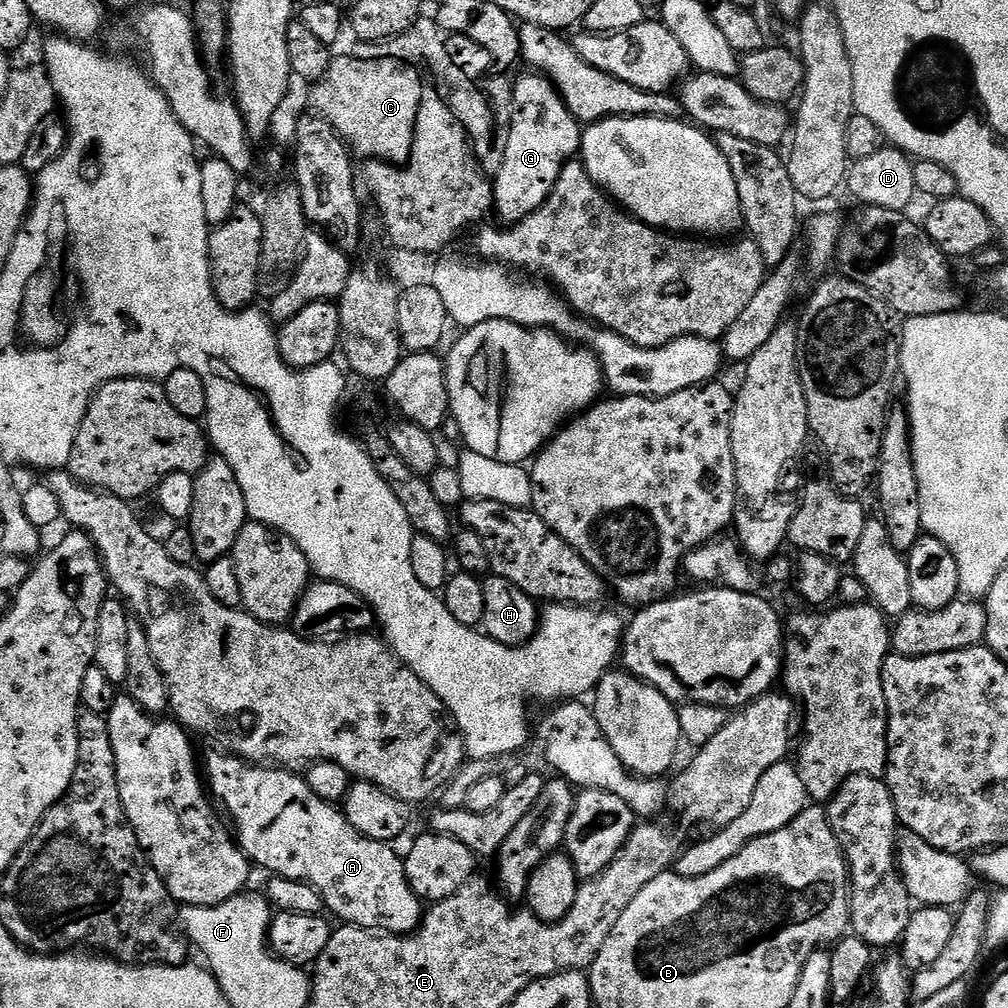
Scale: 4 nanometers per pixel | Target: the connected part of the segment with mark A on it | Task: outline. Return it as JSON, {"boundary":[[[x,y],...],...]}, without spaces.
{"boundary":[[[216,750],[220,752],[212,752],[208,756],[208,772],[206,768],[206,784],[210,789],[211,795],[224,803],[226,811],[232,815],[232,820],[236,823],[234,827],[234,836],[238,841],[241,850],[248,856],[249,861],[253,865],[262,867],[272,876],[281,876],[282,878],[290,878],[291,880],[301,880],[307,884],[313,884],[320,891],[320,896],[324,899],[325,909],[340,919],[348,926],[358,928],[371,928],[379,930],[385,934],[407,934],[415,932],[419,929],[422,919],[422,901],[420,897],[414,894],[414,890],[410,886],[410,882],[406,878],[406,870],[404,869],[404,861],[401,853],[396,853],[391,843],[382,840],[372,840],[368,836],[363,836],[360,831],[352,825],[344,816],[343,811],[337,805],[328,804],[322,798],[318,798],[318,794],[314,794],[314,790],[310,790],[307,779],[303,775],[297,774],[295,771],[289,770],[283,766],[253,766],[249,761],[235,755],[229,754],[224,750]]]}

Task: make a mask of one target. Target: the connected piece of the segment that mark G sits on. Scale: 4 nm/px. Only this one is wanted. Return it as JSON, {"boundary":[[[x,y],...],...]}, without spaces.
{"boundary":[[[535,70],[525,71],[525,76],[515,77],[512,85],[513,126],[510,127],[509,141],[506,142],[504,156],[499,157],[500,169],[494,172],[494,212],[500,215],[505,225],[511,226],[526,219],[534,210],[538,210],[550,198],[556,188],[558,174],[562,174],[564,165],[573,159],[580,150],[582,125],[570,114],[558,89],[547,76]]]}

